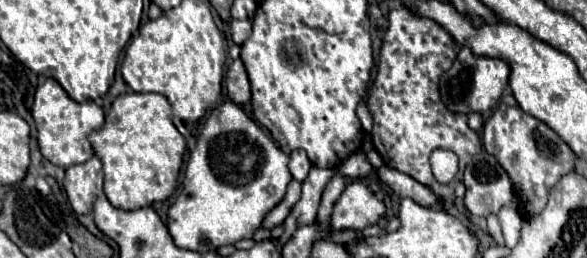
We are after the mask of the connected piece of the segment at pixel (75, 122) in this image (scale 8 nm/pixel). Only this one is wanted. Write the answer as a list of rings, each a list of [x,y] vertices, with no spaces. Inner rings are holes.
[[[49,78],[43,86],[37,88],[35,92],[35,102],[31,108],[35,126],[37,126],[37,140],[39,140],[39,150],[41,154],[53,162],[55,166],[61,168],[69,168],[81,162],[87,162],[89,158],[93,158],[93,148],[87,140],[89,132],[93,132],[95,128],[101,128],[105,118],[103,118],[103,110],[95,104],[95,102],[73,102],[65,90],[61,88],[61,84],[53,78]]]

